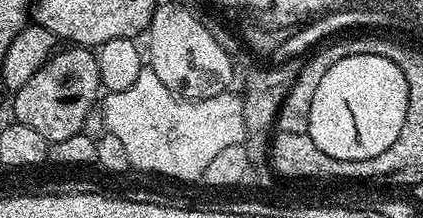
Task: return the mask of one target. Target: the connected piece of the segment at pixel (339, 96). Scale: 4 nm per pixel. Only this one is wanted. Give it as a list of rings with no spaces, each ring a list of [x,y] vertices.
[[[354,54],[345,56],[321,76],[321,84],[317,84],[317,92],[313,92],[313,104],[309,108],[309,136],[313,136],[313,144],[325,152],[325,156],[333,156],[337,160],[365,160],[373,156],[381,156],[385,148],[401,136],[401,128],[407,115],[407,81],[405,72],[398,64],[385,56],[376,54]]]

